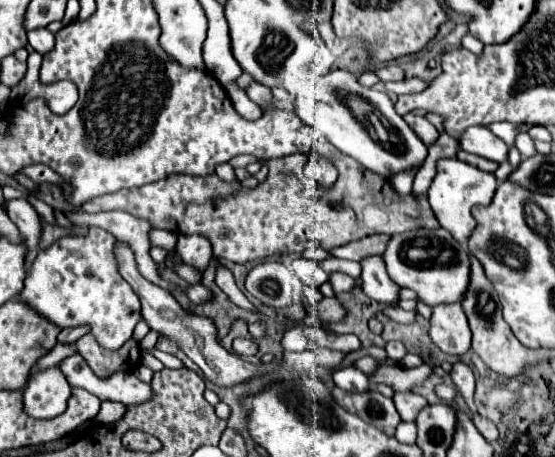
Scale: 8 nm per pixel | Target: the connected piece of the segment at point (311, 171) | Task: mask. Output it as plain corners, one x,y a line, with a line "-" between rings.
311,152
309,160
305,164
305,176
319,182
319,186
323,186
323,188
331,188
337,182
339,172
327,158
319,156
317,152

